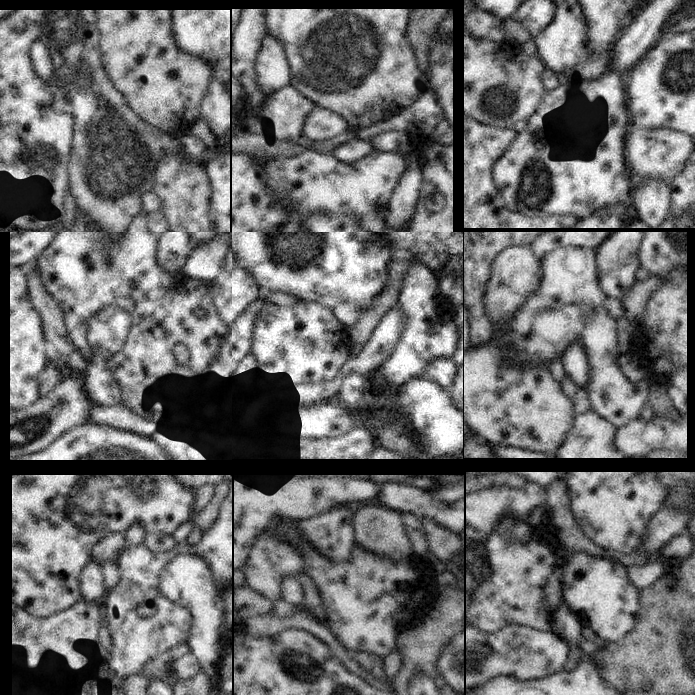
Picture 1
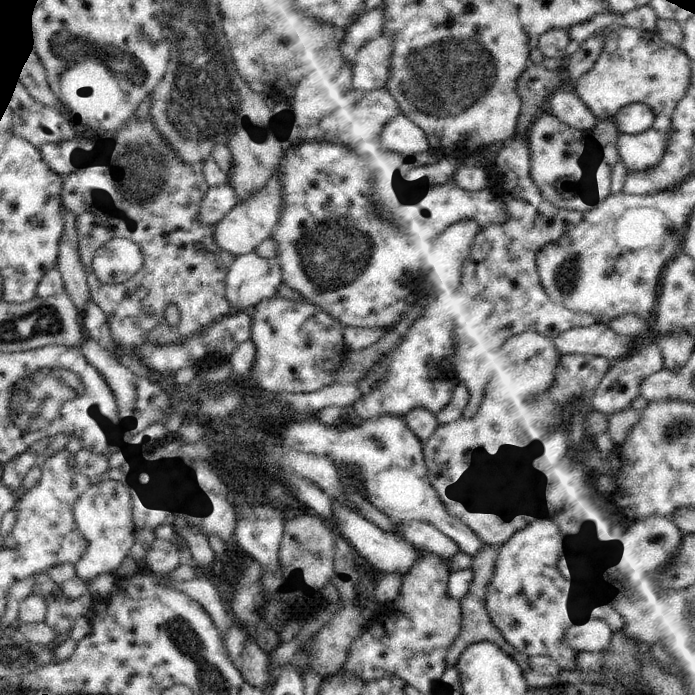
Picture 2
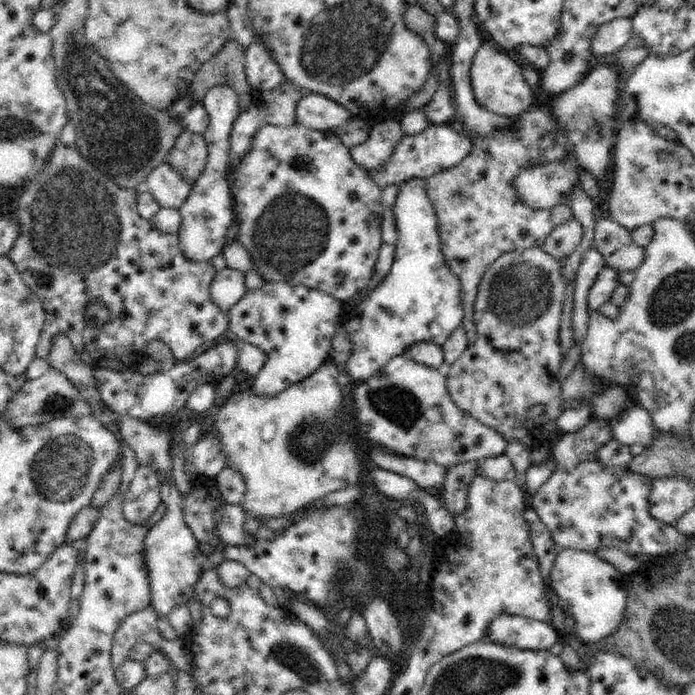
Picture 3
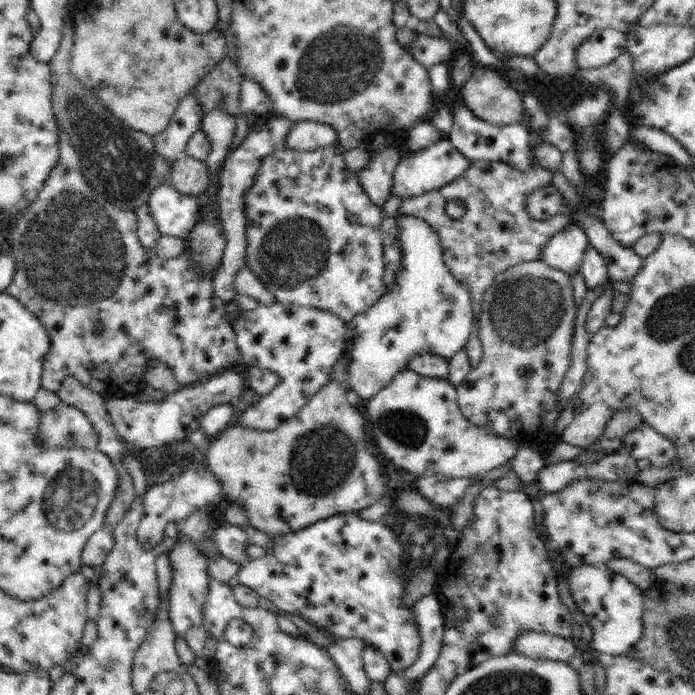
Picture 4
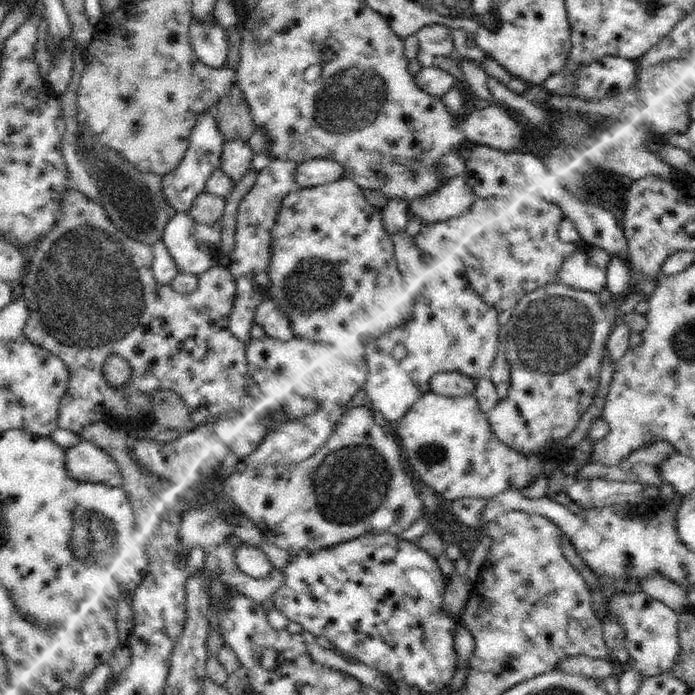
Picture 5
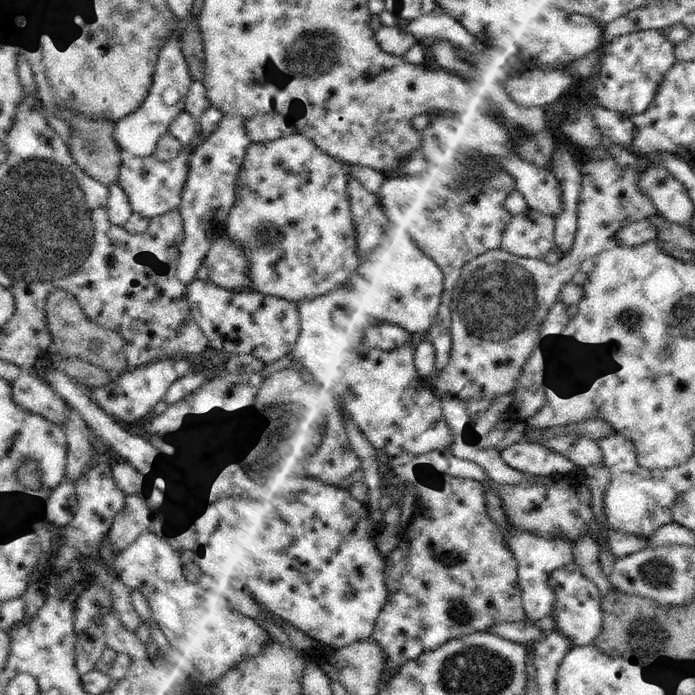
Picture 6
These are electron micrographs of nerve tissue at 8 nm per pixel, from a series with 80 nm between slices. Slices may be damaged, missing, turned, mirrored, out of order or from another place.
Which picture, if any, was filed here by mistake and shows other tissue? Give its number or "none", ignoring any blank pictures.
none

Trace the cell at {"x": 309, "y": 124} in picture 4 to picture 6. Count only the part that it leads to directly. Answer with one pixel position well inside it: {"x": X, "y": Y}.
{"x": 264, "y": 129}

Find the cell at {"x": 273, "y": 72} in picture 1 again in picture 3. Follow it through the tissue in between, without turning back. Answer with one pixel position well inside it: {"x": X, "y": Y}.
{"x": 262, "y": 74}

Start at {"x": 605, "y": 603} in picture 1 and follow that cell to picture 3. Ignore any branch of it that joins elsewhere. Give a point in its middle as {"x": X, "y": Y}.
{"x": 591, "y": 590}

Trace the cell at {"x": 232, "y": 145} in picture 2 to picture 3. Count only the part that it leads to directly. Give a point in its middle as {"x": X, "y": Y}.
{"x": 190, "y": 157}

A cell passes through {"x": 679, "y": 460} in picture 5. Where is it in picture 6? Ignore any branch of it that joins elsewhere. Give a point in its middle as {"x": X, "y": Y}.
{"x": 619, "y": 454}

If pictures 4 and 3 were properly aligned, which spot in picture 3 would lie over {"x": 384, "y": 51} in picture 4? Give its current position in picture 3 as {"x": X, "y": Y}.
{"x": 390, "y": 30}

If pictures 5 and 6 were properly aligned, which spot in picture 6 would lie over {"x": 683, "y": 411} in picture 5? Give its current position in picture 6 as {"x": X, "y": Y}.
{"x": 620, "y": 386}

